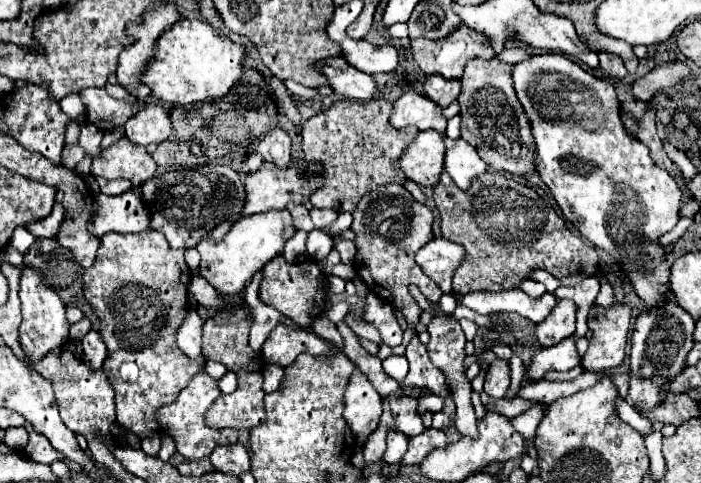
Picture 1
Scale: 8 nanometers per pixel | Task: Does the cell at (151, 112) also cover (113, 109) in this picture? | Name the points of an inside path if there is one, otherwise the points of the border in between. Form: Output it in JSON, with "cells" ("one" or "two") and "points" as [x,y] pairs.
{"cells":"two","points":[[124,126],[125,122],[127,122],[127,120],[129,120],[131,116],[134,116],[142,108],[143,102]]}

